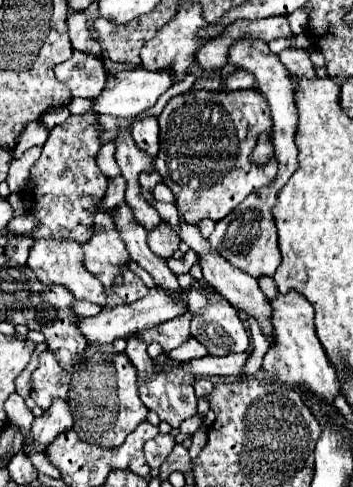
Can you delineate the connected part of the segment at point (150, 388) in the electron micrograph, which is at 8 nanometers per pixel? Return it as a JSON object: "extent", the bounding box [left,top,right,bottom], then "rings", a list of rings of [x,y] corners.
{"extent":[137,353,249,429],"rings":[[[237,353],[237,355],[227,355],[227,357],[207,355],[203,359],[191,359],[183,363],[181,367],[167,367],[167,369],[161,369],[153,379],[137,381],[139,397],[149,411],[155,411],[161,421],[167,421],[173,429],[177,429],[185,419],[197,413],[197,397],[193,391],[193,383],[197,379],[203,379],[203,377],[209,379],[213,375],[221,375],[221,377],[239,375],[247,361],[249,361],[249,353]]]}

